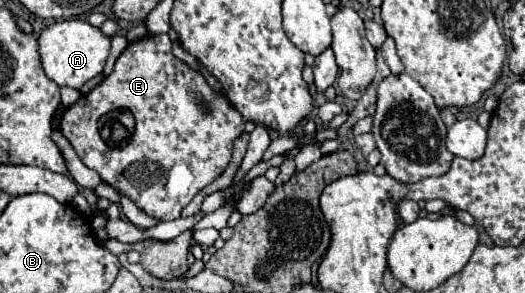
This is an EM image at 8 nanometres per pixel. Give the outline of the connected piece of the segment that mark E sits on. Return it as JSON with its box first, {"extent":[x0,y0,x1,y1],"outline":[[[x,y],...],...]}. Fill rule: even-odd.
{"extent":[60,34,244,220],"outline":[[[168,34],[146,36],[130,42],[118,56],[114,70],[106,76],[94,90],[84,94],[74,106],[70,106],[60,122],[60,132],[74,144],[80,160],[96,170],[108,186],[126,194],[142,212],[160,220],[180,218],[182,208],[210,182],[220,176],[232,154],[232,142],[244,132],[244,120],[236,108],[228,104],[224,96],[218,96],[204,80],[202,74],[190,70],[182,60],[172,54]],[[116,108],[128,108],[136,118],[134,134],[130,136],[126,148],[104,144],[98,120],[100,116],[114,112]]]}

